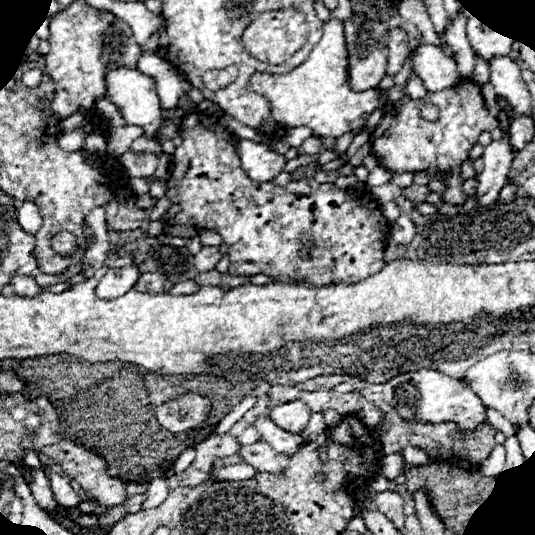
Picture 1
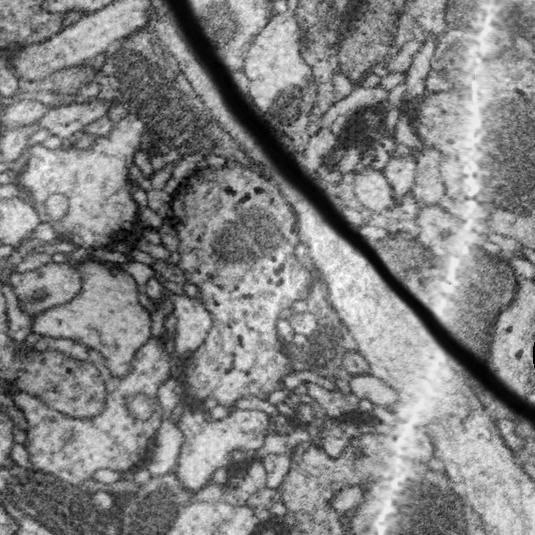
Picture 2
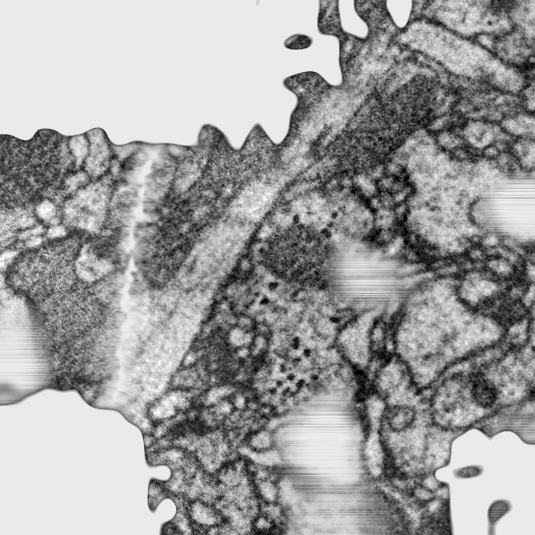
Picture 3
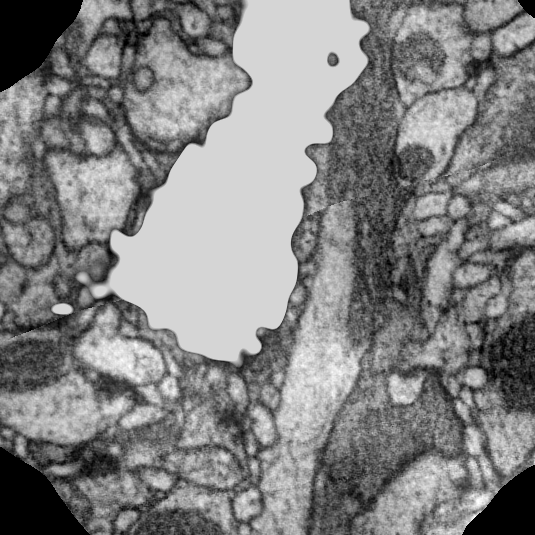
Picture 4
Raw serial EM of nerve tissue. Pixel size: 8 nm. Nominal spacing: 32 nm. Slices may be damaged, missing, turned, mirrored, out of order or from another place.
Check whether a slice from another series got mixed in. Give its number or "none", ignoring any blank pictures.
none

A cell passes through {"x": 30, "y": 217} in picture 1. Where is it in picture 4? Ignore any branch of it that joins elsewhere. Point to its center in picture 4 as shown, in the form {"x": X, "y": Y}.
{"x": 159, "y": 481}

